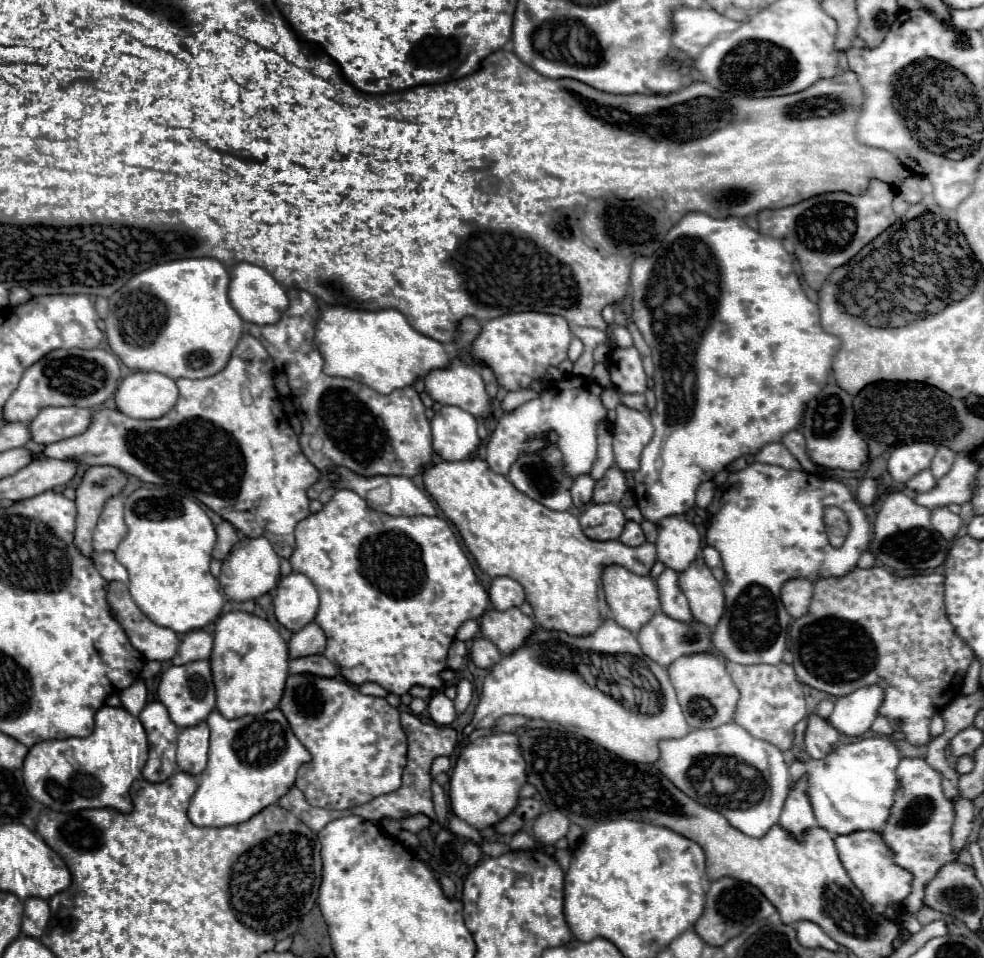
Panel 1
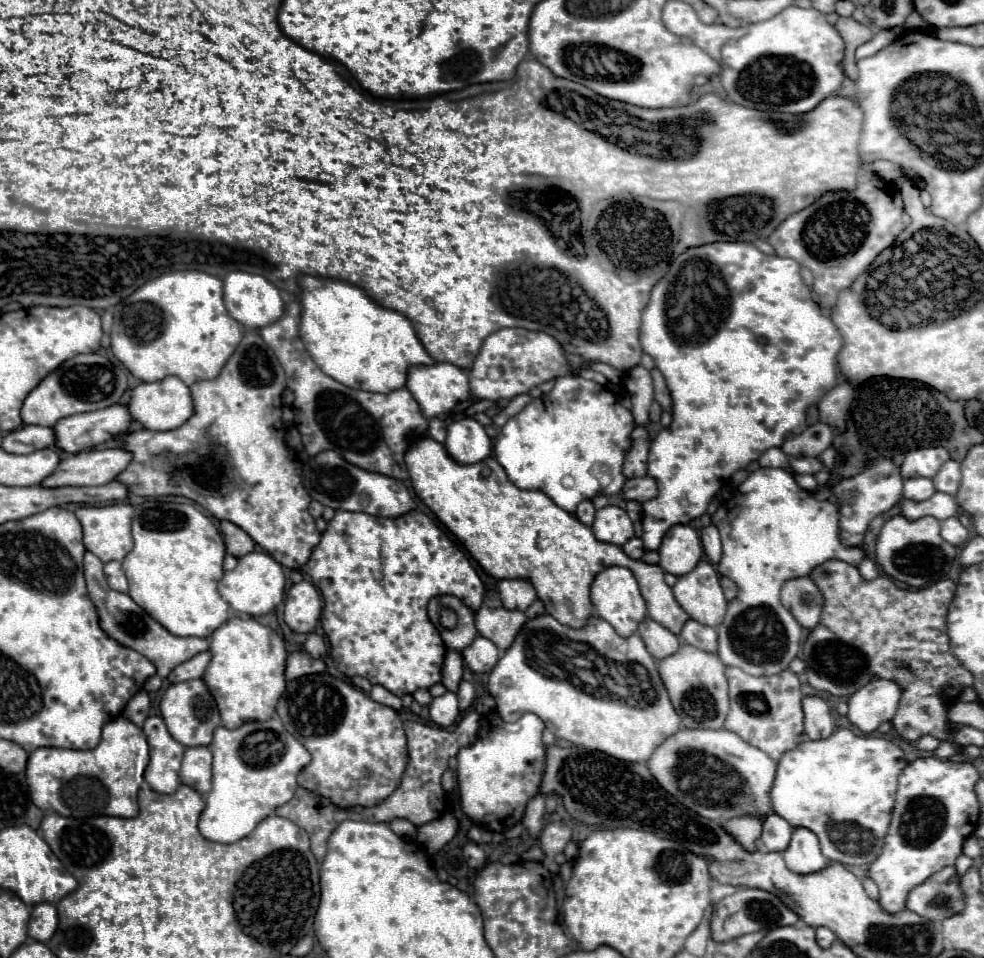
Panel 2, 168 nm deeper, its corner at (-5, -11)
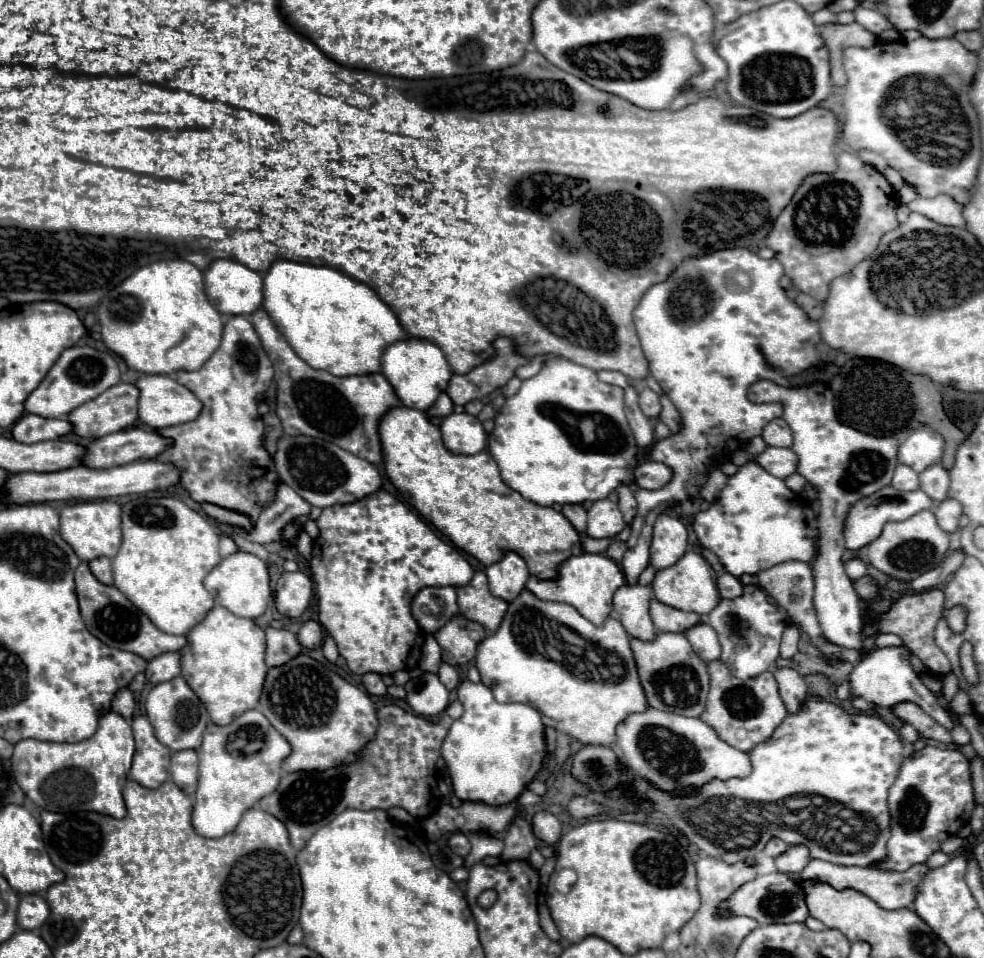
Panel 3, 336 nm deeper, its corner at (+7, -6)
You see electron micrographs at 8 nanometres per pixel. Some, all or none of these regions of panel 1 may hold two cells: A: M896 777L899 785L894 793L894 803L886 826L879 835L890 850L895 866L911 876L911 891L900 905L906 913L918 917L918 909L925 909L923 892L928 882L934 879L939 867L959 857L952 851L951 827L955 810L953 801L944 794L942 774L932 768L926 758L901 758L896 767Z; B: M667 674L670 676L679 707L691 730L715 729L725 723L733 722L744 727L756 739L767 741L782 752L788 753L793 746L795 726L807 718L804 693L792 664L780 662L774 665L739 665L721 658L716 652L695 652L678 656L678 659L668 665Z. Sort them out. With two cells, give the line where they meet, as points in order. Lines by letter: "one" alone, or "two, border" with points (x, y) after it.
A: one
B: two, border (726, 660), (726, 673), (738, 692), (738, 698), (733, 710), (733, 721)

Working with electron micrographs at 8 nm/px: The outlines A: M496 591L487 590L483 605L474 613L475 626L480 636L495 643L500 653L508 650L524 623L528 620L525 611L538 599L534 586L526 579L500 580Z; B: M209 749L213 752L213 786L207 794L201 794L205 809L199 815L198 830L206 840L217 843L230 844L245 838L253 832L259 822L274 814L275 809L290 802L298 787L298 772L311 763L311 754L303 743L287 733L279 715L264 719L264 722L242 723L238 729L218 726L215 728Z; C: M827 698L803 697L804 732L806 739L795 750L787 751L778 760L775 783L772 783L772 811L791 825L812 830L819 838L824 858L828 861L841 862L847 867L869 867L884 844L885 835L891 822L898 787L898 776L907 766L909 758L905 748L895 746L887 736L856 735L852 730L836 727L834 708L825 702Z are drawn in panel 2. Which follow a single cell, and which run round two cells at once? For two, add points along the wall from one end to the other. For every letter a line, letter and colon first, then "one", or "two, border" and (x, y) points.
A: two, border (497, 590), (501, 603), (507, 609), (519, 609), (523, 613)
B: one
C: two, border (837, 728), (827, 737), (806, 739)

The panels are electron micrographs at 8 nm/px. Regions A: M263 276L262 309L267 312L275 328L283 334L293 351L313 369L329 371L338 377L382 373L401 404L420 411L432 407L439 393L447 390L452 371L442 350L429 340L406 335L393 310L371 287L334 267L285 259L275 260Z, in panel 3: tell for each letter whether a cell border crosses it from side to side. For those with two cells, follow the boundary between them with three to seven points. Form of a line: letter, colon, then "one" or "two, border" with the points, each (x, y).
A: two, border (408, 336), (392, 341), (383, 350), (379, 358), (380, 372)

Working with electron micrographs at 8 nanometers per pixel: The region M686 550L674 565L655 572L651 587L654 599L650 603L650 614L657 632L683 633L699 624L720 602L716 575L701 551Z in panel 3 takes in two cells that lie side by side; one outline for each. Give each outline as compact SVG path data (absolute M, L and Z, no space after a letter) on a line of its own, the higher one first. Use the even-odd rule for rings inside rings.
M692 549L686 550L683 557L680 557L679 561L671 567L656 570L654 579L650 584L654 598L659 603L681 611L699 613L705 619L720 602L720 594L716 585L716 575L711 564L705 560L701 551L697 550L697 553L695 553Z
M655 598L650 603L650 614L657 632L683 633L703 620L699 613L681 611L659 603Z

